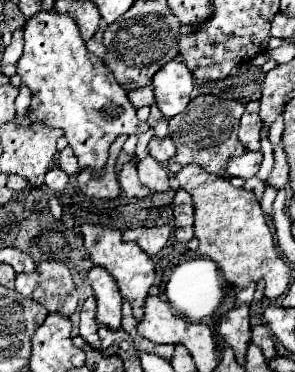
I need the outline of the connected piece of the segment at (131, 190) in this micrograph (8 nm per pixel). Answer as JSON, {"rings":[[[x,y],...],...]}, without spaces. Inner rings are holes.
{"rings":[[[126,164],[118,176],[118,182],[122,186],[122,192],[128,196],[128,198],[146,198],[150,194],[154,194],[150,188],[146,188],[140,180],[138,180],[138,174],[136,174],[136,166],[134,164]]]}

